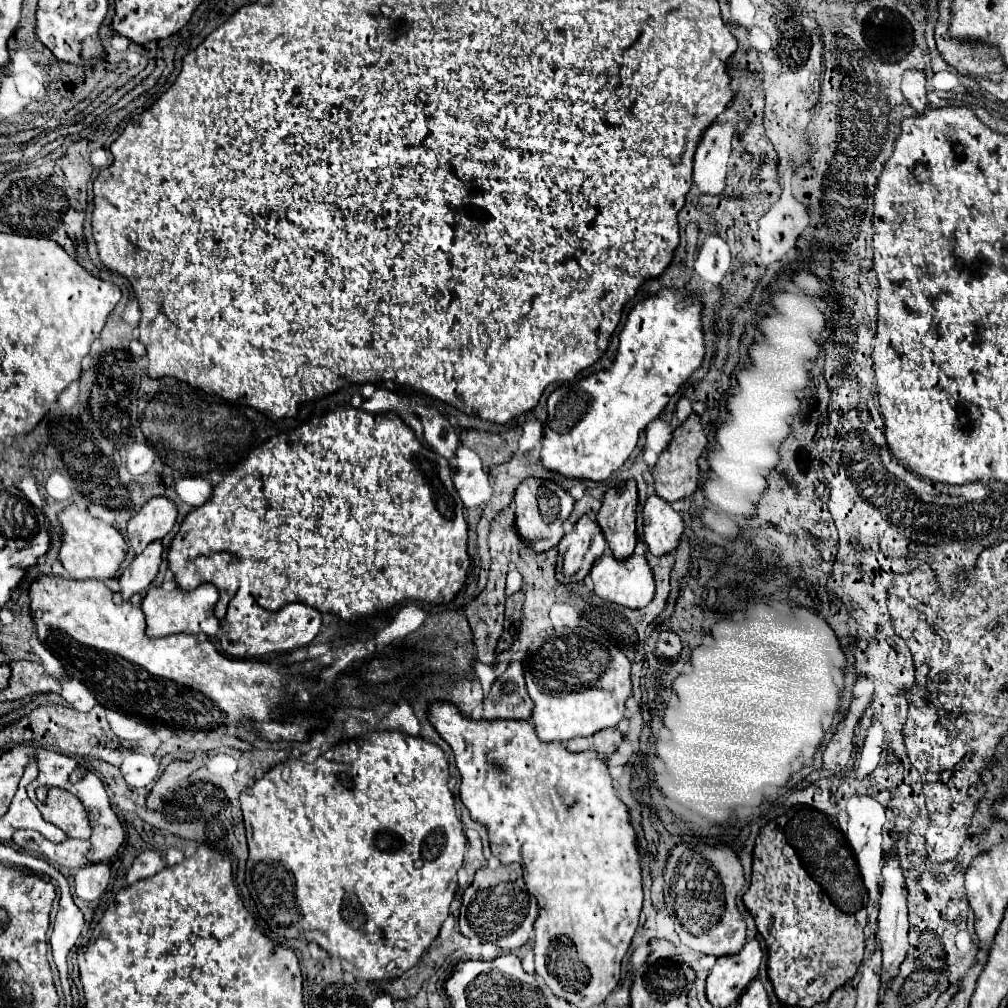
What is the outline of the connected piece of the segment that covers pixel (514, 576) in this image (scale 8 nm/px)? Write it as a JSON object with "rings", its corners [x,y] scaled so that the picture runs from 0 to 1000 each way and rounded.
{"rings":[[[506,566],[502,574],[502,590],[516,586],[516,582],[518,582],[518,570],[514,566]]]}

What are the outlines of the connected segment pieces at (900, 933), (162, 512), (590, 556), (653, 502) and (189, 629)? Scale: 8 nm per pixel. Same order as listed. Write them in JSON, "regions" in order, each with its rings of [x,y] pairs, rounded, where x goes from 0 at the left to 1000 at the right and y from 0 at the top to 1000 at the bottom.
{"regions":[[[[887,846],[881,850],[877,862],[875,862],[877,878],[875,878],[875,890],[873,890],[873,908],[871,908],[871,920],[873,920],[873,939],[875,939],[875,975],[883,975],[893,955],[897,953],[901,945],[901,882],[897,876],[897,864],[893,858],[893,850]]],[[[165,493],[149,495],[127,517],[127,539],[133,545],[133,551],[139,551],[151,537],[165,533],[175,519],[175,511],[175,501]]],[[[577,511],[569,525],[556,535],[554,543],[558,551],[558,566],[554,574],[558,578],[571,578],[585,568],[589,555],[599,549],[603,539],[595,521],[585,511]]],[[[647,489],[637,505],[639,511],[639,537],[647,551],[667,549],[679,529],[679,513],[669,507],[665,499]]],[[[204,578],[198,580],[192,586],[161,586],[159,582],[147,584],[143,596],[141,596],[141,606],[145,610],[145,630],[147,632],[165,632],[165,630],[175,630],[175,628],[204,628],[204,630],[214,630],[218,626],[218,616],[212,612],[210,602],[216,596],[216,586],[212,580]]]]}

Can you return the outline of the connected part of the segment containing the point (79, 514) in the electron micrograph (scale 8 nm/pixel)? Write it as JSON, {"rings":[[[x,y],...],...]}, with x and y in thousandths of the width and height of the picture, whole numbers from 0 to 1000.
{"rings":[[[67,501],[58,509],[58,517],[62,521],[62,541],[60,541],[60,559],[63,561],[69,574],[105,574],[113,572],[117,566],[127,541],[119,527],[95,513],[91,513],[85,505],[79,505],[75,501]]]}

